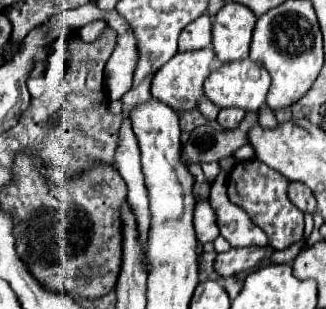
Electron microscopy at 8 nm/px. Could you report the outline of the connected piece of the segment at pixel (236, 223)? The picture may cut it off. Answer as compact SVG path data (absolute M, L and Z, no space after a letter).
M221 171L217 179L211 185L209 199L213 203L213 209L217 211L217 223L221 229L221 235L231 243L231 247L251 247L251 245L265 245L267 237L261 227L257 227L251 217L229 201L227 197L227 171Z

